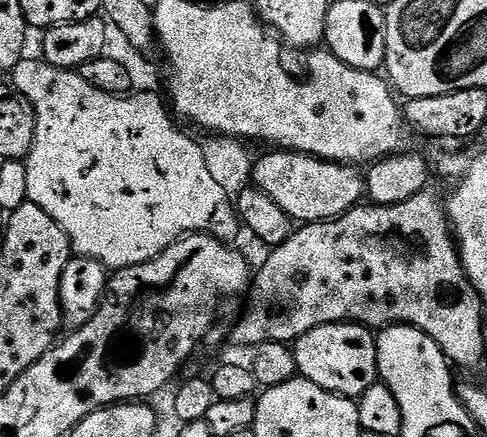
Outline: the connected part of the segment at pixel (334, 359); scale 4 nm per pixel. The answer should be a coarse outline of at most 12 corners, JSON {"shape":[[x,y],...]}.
{"shape":[[355,323],[294,343],[296,372],[359,399],[380,375],[376,338]]}

